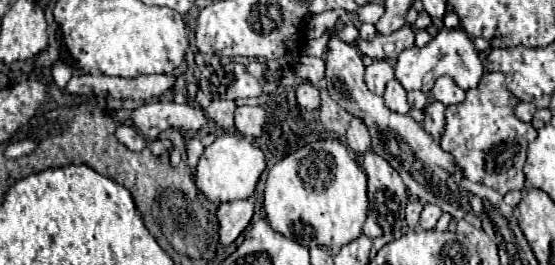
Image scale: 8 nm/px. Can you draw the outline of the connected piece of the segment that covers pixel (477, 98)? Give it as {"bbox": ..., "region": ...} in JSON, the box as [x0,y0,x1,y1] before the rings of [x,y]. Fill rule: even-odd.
{"bbox":[439,73,537,193],"region":[[[485,73],[481,79],[483,87],[467,91],[467,97],[463,103],[455,107],[447,107],[447,111],[457,111],[459,117],[459,131],[451,131],[449,125],[445,125],[445,133],[439,139],[439,145],[443,151],[449,151],[461,171],[467,179],[483,183],[499,193],[507,193],[511,189],[523,189],[525,175],[523,165],[527,157],[527,148],[530,141],[537,137],[537,131],[530,123],[517,121],[513,107],[515,97],[505,89],[505,77],[503,73]]]}

